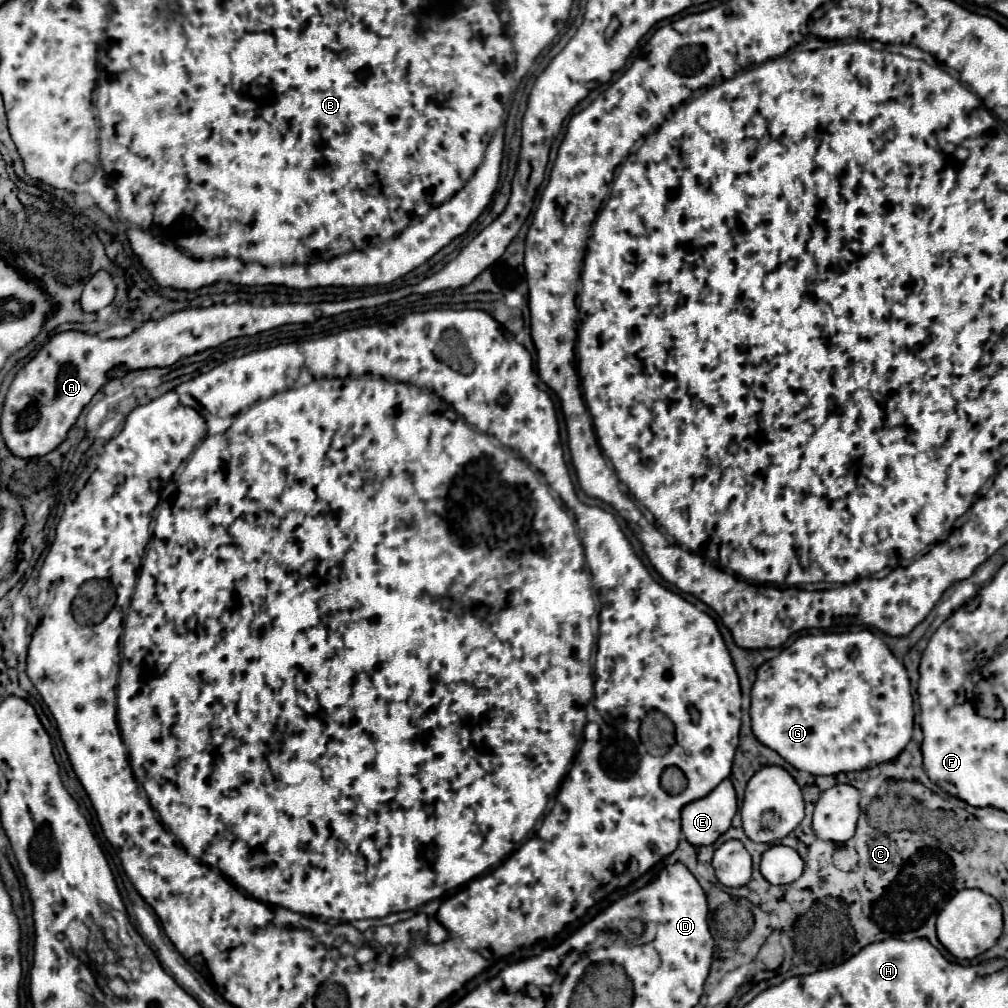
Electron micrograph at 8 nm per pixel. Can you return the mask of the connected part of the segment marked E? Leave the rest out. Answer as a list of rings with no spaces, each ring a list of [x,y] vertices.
[[[724,779],[706,797],[696,799],[682,809],[682,835],[692,845],[712,845],[728,831],[736,809],[736,791],[732,781]]]

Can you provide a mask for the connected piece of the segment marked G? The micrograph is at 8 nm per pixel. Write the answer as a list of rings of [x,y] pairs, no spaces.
[[[846,631],[842,633],[824,633],[824,635],[804,635],[798,637],[788,649],[780,653],[780,657],[770,659],[758,669],[756,683],[752,685],[752,729],[758,741],[764,745],[770,745],[770,749],[778,751],[790,765],[794,765],[800,771],[812,773],[812,775],[834,775],[840,771],[860,771],[884,761],[892,761],[910,741],[912,737],[912,725],[914,725],[914,709],[912,709],[912,695],[910,695],[910,679],[900,659],[892,655],[892,651],[870,631]]]

